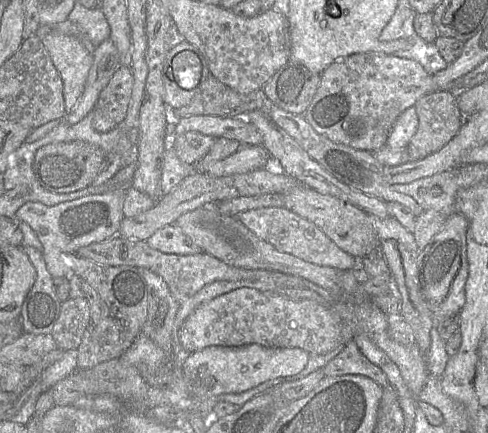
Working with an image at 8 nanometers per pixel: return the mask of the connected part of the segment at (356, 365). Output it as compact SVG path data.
M353 340L347 342L344 349L322 369L326 377L361 375L373 380L382 388L389 385L385 373L362 355Z

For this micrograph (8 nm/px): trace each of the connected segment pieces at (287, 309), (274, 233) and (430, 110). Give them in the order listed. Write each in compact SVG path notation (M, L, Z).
M240 288L199 305L180 327L178 337L189 353L209 346L259 344L299 348L310 355L321 355L341 343L342 326L341 318L332 309L314 300L291 300L254 288Z
M285 207L251 209L236 217L259 239L305 262L339 270L354 270L358 265L354 257L337 247L316 225Z
M438 90L415 102L418 126L406 147L409 161L421 160L437 152L457 134L463 115L457 107L456 94Z

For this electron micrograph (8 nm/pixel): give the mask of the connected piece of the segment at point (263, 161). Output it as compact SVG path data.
M241 144L232 155L211 165L206 173L211 177L248 173L270 165L269 151L262 145Z

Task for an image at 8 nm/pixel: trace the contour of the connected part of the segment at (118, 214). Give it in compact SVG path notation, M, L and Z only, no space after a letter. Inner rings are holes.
M128 187L112 189L101 194L92 194L76 200L59 203L54 206L46 206L41 202L27 202L15 213L18 221L26 222L36 233L42 243L42 254L47 270L54 278L69 278L73 272L66 263L66 256L77 254L82 247L92 243L101 242L118 234L121 220L123 219L123 203Z

